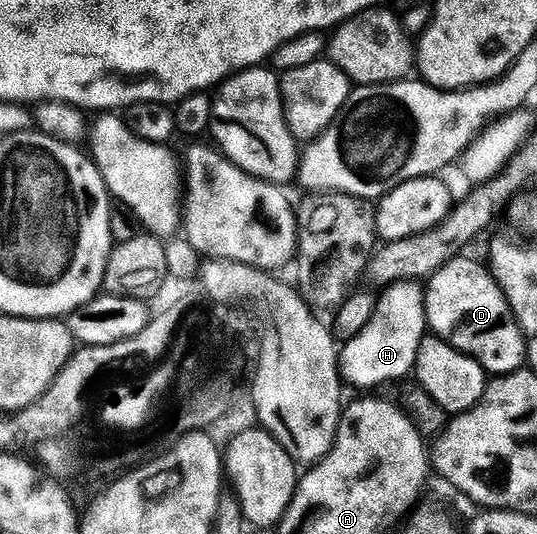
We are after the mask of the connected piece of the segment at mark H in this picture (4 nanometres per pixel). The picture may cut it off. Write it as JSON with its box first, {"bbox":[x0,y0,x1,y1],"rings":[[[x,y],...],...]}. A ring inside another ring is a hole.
{"bbox":[340,282,428,390],"rings":[[[410,282],[405,286],[390,286],[369,323],[340,348],[340,375],[347,385],[362,390],[374,390],[377,384],[402,380],[413,373],[420,342],[428,334],[426,323],[426,293],[423,285]]]}

